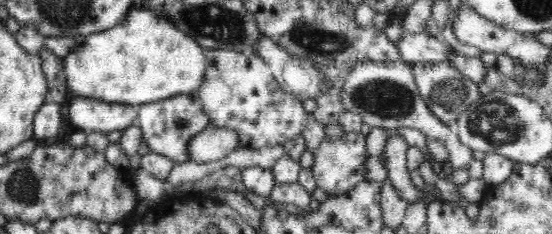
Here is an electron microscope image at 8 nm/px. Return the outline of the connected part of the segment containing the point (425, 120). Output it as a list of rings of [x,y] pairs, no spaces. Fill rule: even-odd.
[[[402,60],[396,62],[365,61],[357,65],[347,74],[339,96],[346,111],[359,114],[364,124],[374,128],[397,130],[399,128],[416,129],[427,136],[428,140],[436,139],[446,145],[450,151],[452,168],[467,168],[472,160],[472,149],[460,142],[458,130],[454,126],[446,125],[432,112],[420,96],[414,80],[412,64]]]

